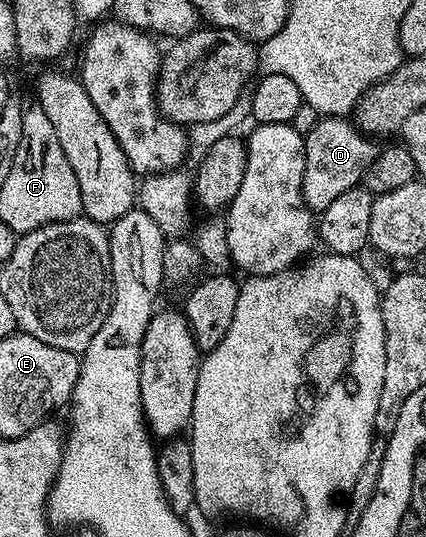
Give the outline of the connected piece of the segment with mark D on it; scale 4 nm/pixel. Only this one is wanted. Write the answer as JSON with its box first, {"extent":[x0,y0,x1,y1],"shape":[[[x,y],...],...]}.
{"extent":[301,117,378,213],"shape":[[[321,117],[318,118],[315,129],[305,136],[305,164],[303,165],[303,189],[301,198],[304,206],[314,213],[320,213],[335,201],[335,197],[341,196],[347,189],[358,186],[364,180],[365,169],[373,163],[378,153],[378,148],[373,147],[374,140],[366,137],[357,130],[356,126],[345,117]]]}

